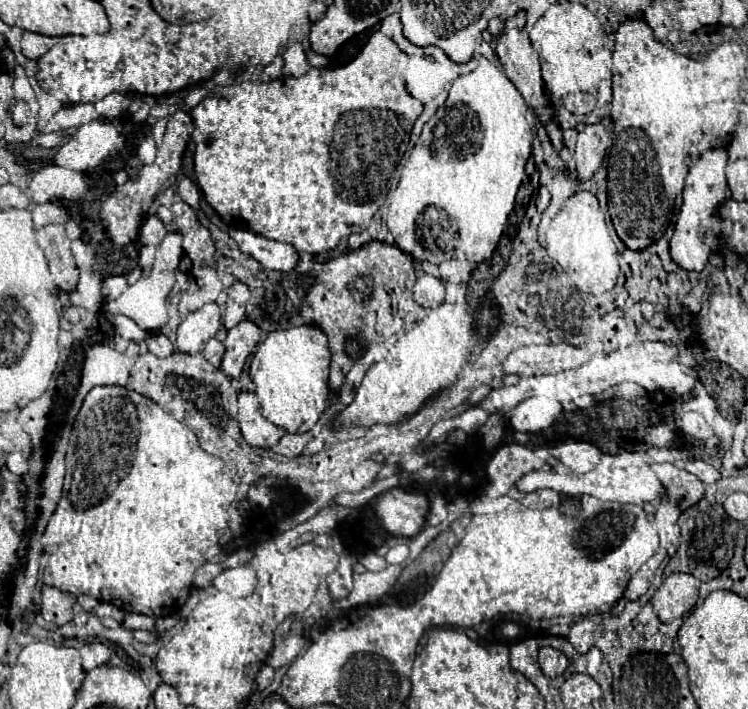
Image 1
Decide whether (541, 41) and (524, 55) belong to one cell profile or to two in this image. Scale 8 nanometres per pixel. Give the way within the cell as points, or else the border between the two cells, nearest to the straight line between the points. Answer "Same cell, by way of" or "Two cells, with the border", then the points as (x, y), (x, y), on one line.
Two cells, with the border (528, 35), (530, 43), (540, 60), (543, 88), (554, 110), (552, 121), (555, 122), (558, 128)

